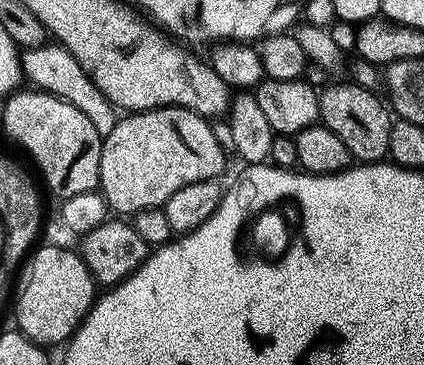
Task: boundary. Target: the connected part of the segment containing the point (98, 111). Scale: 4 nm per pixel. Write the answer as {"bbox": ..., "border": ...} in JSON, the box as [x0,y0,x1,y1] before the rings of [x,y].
{"bbox":[20,41,118,137],"border":[[[55,41],[45,42],[39,47],[29,47],[20,56],[23,78],[31,84],[35,90],[42,91],[46,95],[56,95],[62,101],[74,105],[74,109],[86,113],[90,117],[94,129],[98,129],[101,137],[106,136],[116,125],[118,118],[117,108],[108,100],[105,95],[94,85],[94,81],[78,65],[76,58],[70,54],[65,47]]]}

